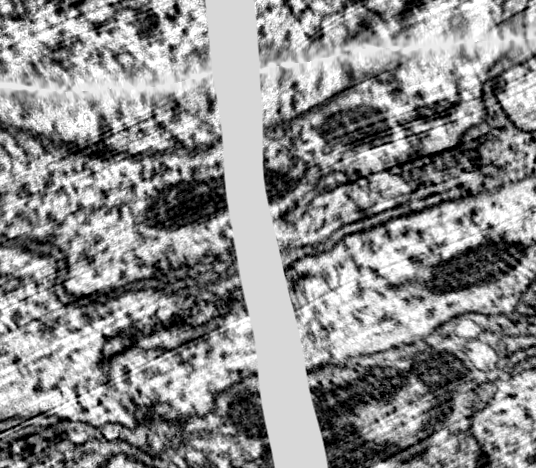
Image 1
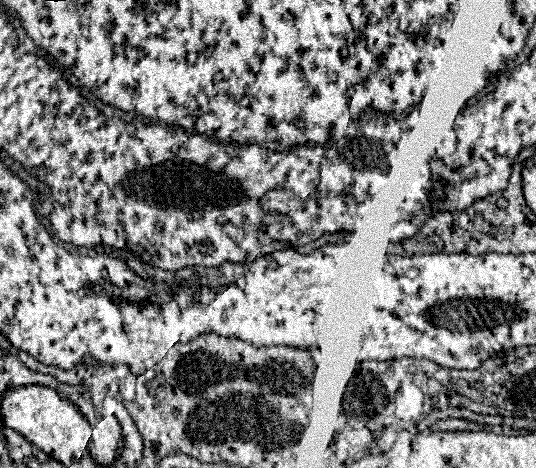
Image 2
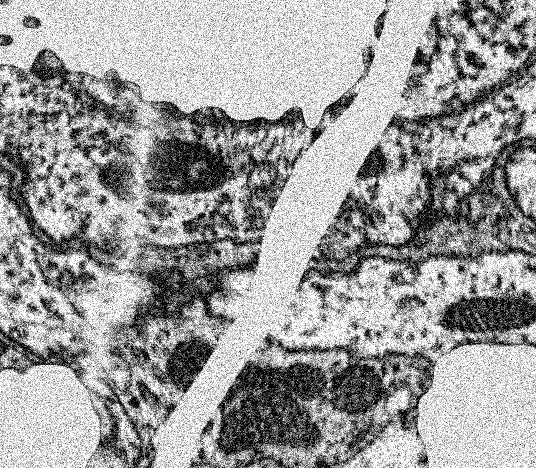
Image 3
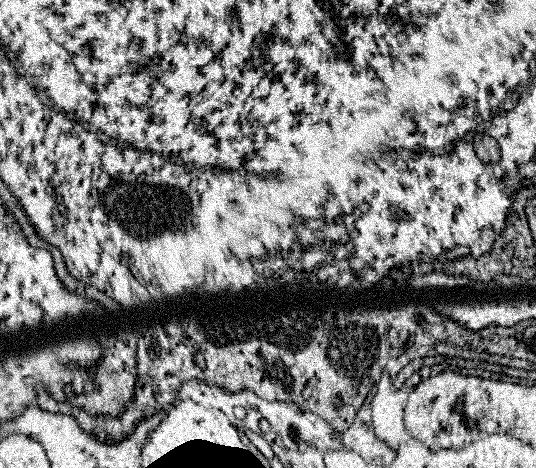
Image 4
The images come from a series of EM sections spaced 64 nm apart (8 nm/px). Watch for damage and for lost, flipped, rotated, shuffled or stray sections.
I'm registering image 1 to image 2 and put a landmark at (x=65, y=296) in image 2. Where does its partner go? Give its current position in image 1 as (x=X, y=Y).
(x=91, y=352)

